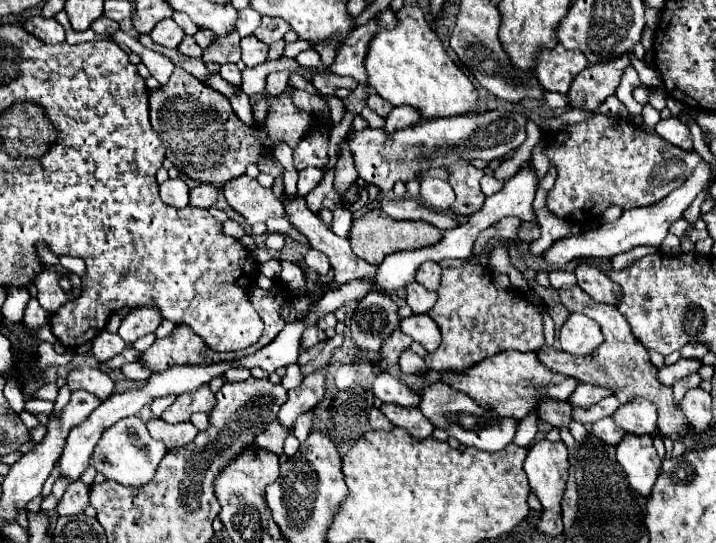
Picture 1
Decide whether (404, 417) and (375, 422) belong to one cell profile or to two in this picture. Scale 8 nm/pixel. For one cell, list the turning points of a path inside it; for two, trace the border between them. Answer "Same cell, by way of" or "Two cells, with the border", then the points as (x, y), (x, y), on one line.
Two cells, with the border (380, 409), (382, 411), (382, 414), (384, 414), (384, 416), (386, 416), (386, 418), (388, 418), (388, 420), (392, 422), (392, 424), (395, 427)

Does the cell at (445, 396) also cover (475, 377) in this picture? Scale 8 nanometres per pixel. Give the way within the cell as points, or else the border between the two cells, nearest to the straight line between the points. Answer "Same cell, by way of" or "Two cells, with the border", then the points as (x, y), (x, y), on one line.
Two cells, with the border (421, 393), (424, 386), (427, 386), (427, 383), (440, 379), (452, 386), (453, 389), (468, 394), (478, 406), (496, 411), (502, 418), (512, 418)

